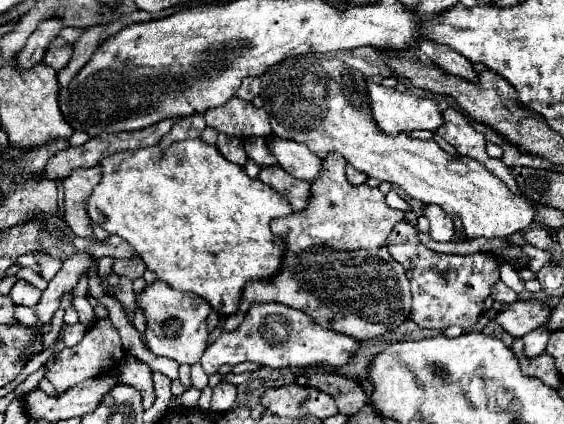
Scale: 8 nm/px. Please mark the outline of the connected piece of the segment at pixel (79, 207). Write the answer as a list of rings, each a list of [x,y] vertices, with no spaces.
[[[83,168],[73,172],[67,180],[63,180],[65,188],[65,220],[73,232],[81,238],[95,240],[91,228],[91,220],[85,208],[85,198],[101,180],[101,168]]]

